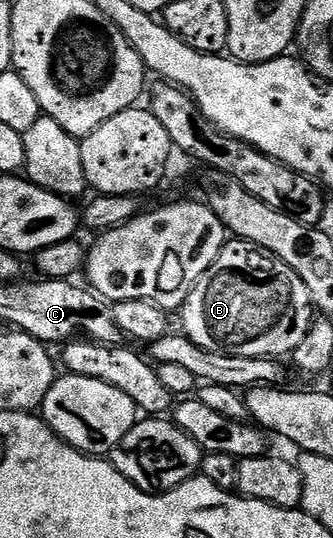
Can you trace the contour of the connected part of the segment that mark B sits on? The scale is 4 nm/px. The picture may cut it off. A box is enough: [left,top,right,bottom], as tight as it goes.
[181,239,313,359]

